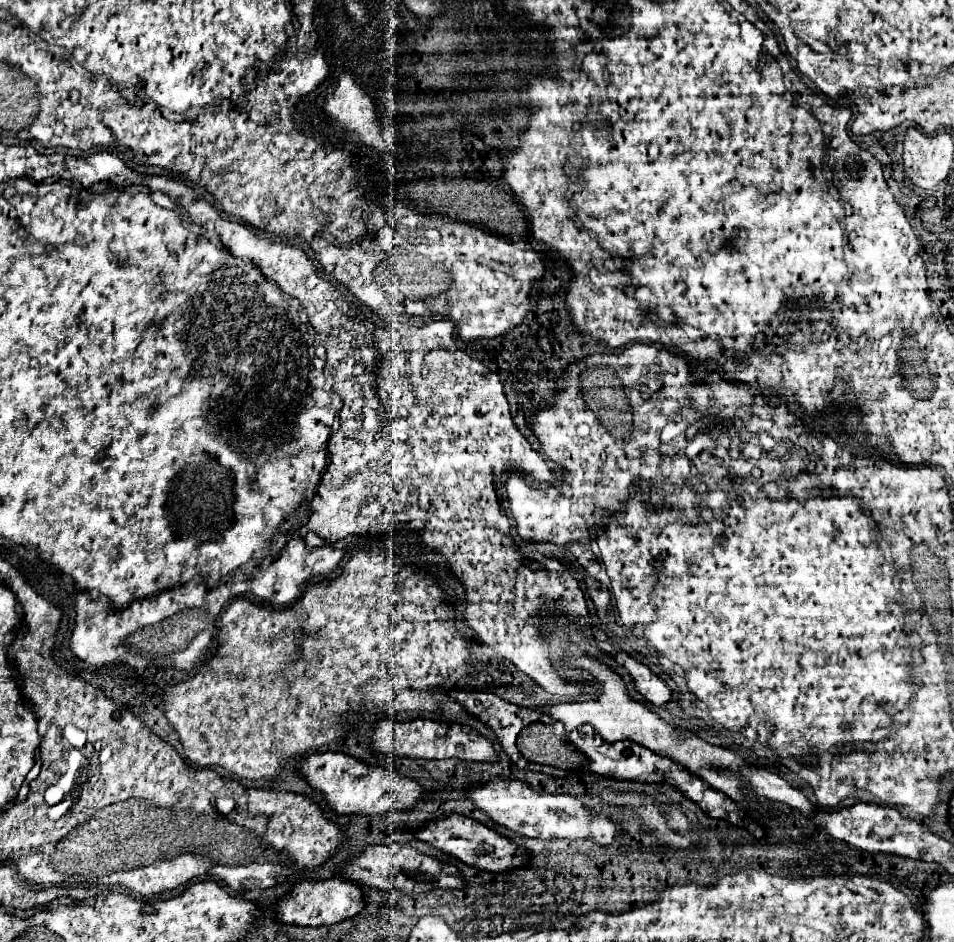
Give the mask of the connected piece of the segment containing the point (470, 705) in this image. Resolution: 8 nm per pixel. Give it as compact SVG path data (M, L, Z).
M455 691L451 697L453 697L455 701L459 701L459 703L467 709L467 713L475 715L479 721L483 721L487 727L493 729L493 733L495 733L499 745L503 747L503 751L509 755L511 763L513 763L517 769L529 769L529 767L531 767L531 771L541 771L541 773L547 773L547 775L549 775L547 765L529 763L529 761L517 751L517 747L515 747L515 737L519 735L519 731L521 731L523 727L527 727L527 725L539 721L539 715L537 715L535 709L519 707L519 705L513 705L513 703L507 703L507 701L499 699L499 697L493 695L493 693L481 693L481 691Z

